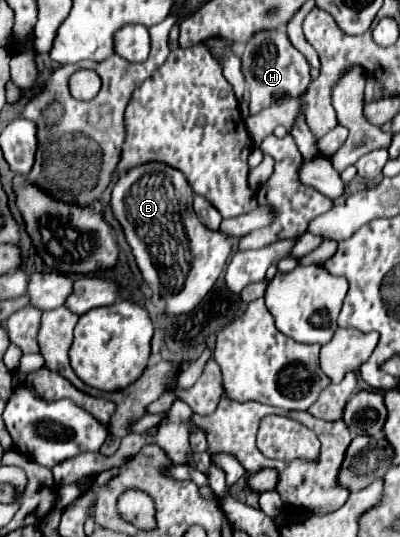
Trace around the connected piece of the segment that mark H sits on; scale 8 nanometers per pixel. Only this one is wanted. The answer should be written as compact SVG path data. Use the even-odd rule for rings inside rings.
M282 29L258 31L248 39L242 53L242 75L248 87L250 115L256 115L262 109L282 101L298 99L308 91L310 85L310 65L306 63L304 55L288 41L288 35Z

